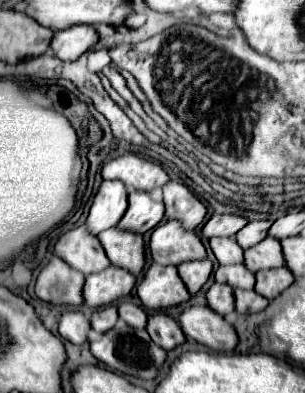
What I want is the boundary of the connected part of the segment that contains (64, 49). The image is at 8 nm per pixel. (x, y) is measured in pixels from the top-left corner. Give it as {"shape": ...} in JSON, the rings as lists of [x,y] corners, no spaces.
{"shape":[[[76,24],[66,30],[54,30],[50,52],[60,60],[76,60],[98,42],[98,34],[88,24]]]}

